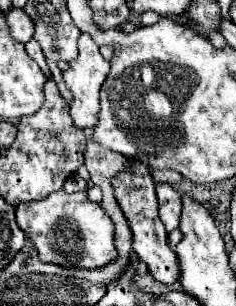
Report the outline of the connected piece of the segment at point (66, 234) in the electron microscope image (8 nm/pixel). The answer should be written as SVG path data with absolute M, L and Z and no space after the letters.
M85 191L79 193L51 193L45 201L29 201L17 205L17 225L33 241L41 261L57 263L63 267L95 269L107 265L117 257L113 247L113 223L99 203L91 203Z

